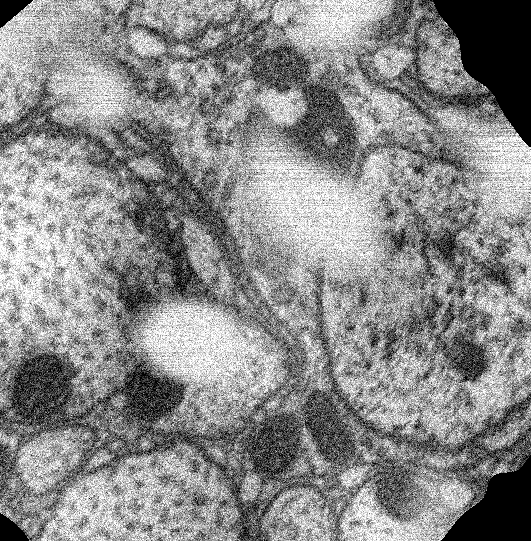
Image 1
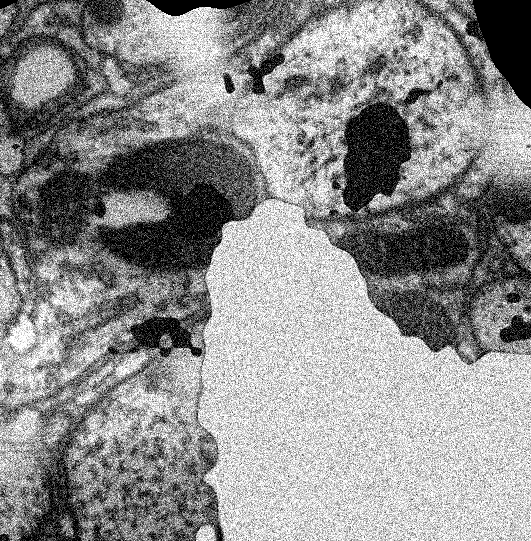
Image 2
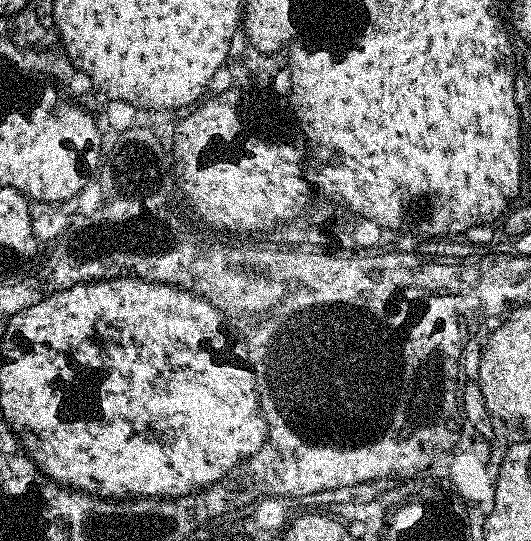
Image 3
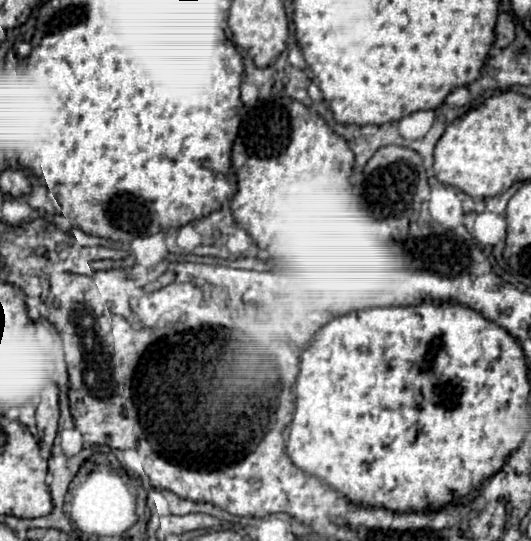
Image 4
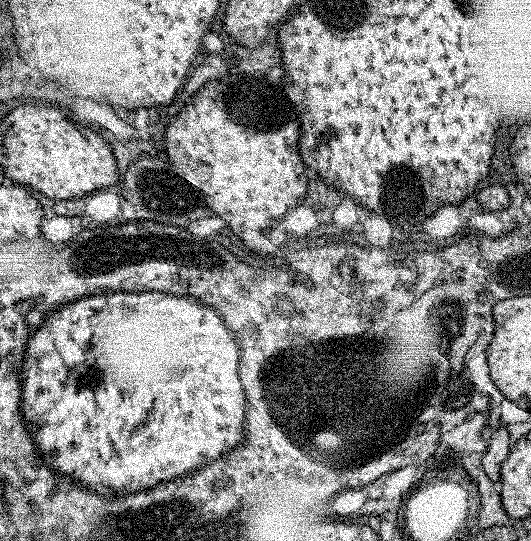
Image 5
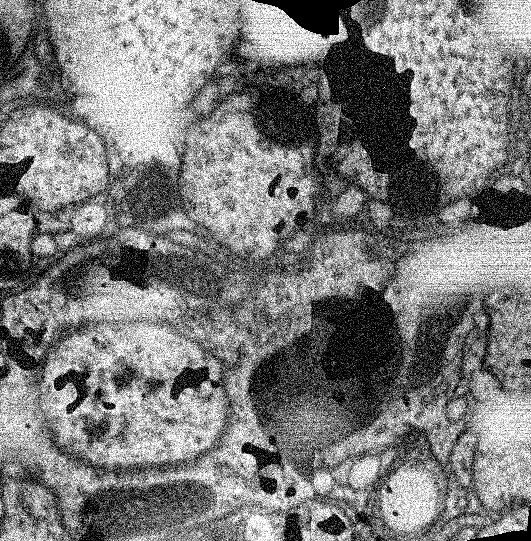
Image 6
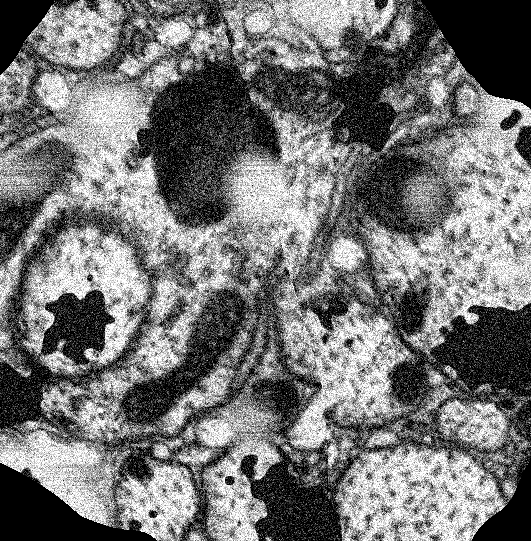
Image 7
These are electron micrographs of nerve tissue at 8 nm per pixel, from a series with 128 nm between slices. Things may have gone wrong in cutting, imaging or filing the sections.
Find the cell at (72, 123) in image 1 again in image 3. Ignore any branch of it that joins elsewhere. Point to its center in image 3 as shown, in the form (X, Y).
(520, 222)

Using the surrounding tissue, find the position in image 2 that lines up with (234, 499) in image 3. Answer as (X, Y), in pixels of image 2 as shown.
(254, 52)

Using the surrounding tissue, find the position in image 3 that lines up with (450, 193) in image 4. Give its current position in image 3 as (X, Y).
(86, 192)

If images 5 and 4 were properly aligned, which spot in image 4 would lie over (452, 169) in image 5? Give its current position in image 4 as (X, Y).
(61, 187)

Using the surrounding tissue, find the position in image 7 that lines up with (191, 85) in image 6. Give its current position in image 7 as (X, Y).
(378, 455)

